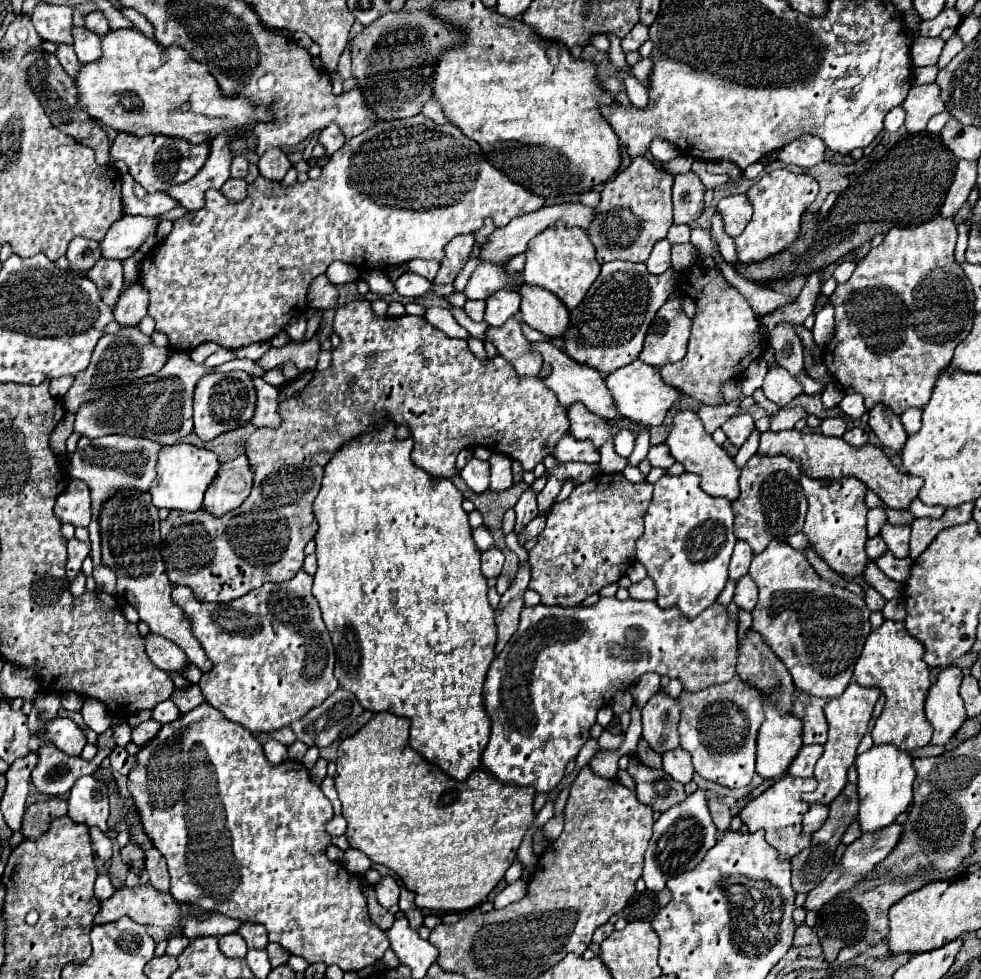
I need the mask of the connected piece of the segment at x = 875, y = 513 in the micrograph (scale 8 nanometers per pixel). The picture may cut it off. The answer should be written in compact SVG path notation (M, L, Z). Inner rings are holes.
M869 509L869 513L867 513L867 537L879 535L885 521L887 521L885 509Z

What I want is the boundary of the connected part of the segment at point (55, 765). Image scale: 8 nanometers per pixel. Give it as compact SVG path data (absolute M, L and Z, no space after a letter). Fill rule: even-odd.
M41 743L39 749L37 749L37 759L39 763L35 765L33 773L31 773L31 781L35 785L35 789L39 793L45 793L45 795L51 795L51 797L57 797L57 795L65 795L69 793L69 789L73 787L73 783L83 777L83 775L91 775L95 769L99 769L101 761L112 752L112 748L99 749L99 753L91 759L91 761L85 761L81 757L69 757L65 755L63 751L59 751L53 743Z

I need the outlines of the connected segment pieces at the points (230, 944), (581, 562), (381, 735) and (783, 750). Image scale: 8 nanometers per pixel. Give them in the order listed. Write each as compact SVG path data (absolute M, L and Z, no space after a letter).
M231 933L231 935L219 937L219 949L227 957L239 957L239 959L243 959L247 955L247 943L243 941L243 937L239 933Z
M599 473L591 481L577 485L565 501L555 503L549 511L543 533L539 535L539 543L529 551L529 589L535 589L541 595L541 603L557 607L575 607L607 583L617 583L635 563L635 543L643 535L643 515L647 513L651 495L653 485L647 481L631 483L623 477L623 473Z
M377 713L375 717L371 717L355 735L343 739L339 743L337 749L337 771L335 771L335 789L343 807L343 817L347 819L347 841L351 845L351 849L359 849L361 853L365 853L373 863L385 865L387 869L391 869L407 887L407 891L415 893L415 905L419 909L429 909L429 911L467 911L479 903L483 903L487 899L487 895L495 889L495 885L505 877L505 871L511 867L511 863L515 861L515 853L519 849L519 843L523 839L523 835L527 833L527 829L533 825L535 813L533 813L533 799L535 799L535 791L531 787L517 787L517 785L503 785L499 783L497 777L493 777L487 769L479 769L473 771L465 781L455 781L449 775L445 775L437 765L431 765L427 761L423 761L423 757L413 751L407 745L409 739L409 721L405 717L393 715L393 713Z
M763 695L763 709L765 721L757 737L757 773L763 779L779 779L803 747L801 721L793 713L781 715L767 695Z

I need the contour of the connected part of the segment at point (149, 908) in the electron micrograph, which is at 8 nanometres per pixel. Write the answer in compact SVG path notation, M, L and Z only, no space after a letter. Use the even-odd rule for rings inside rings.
M143 883L135 889L123 887L101 903L95 925L117 921L123 915L145 927L159 925L163 929L173 929L181 919L181 905L169 893L157 891L151 883Z

